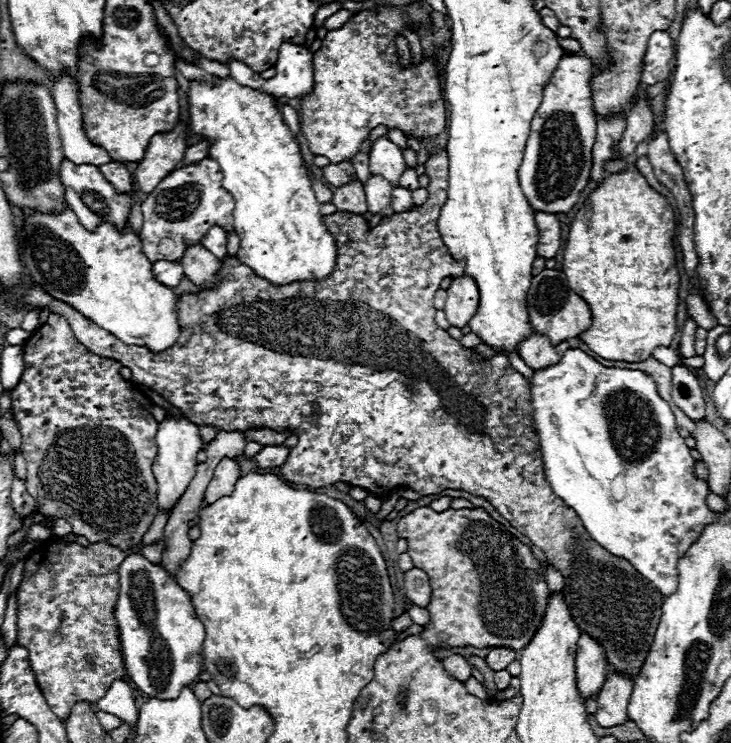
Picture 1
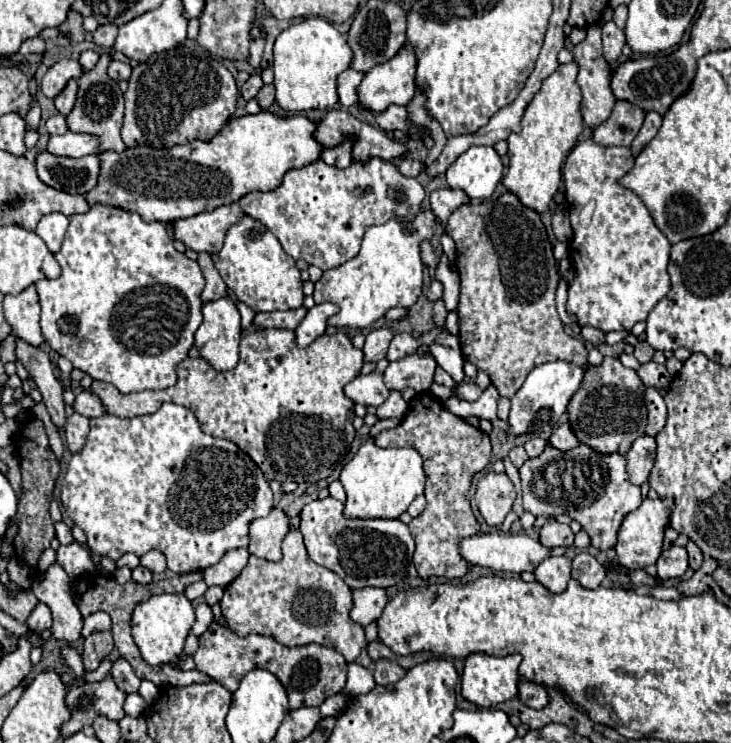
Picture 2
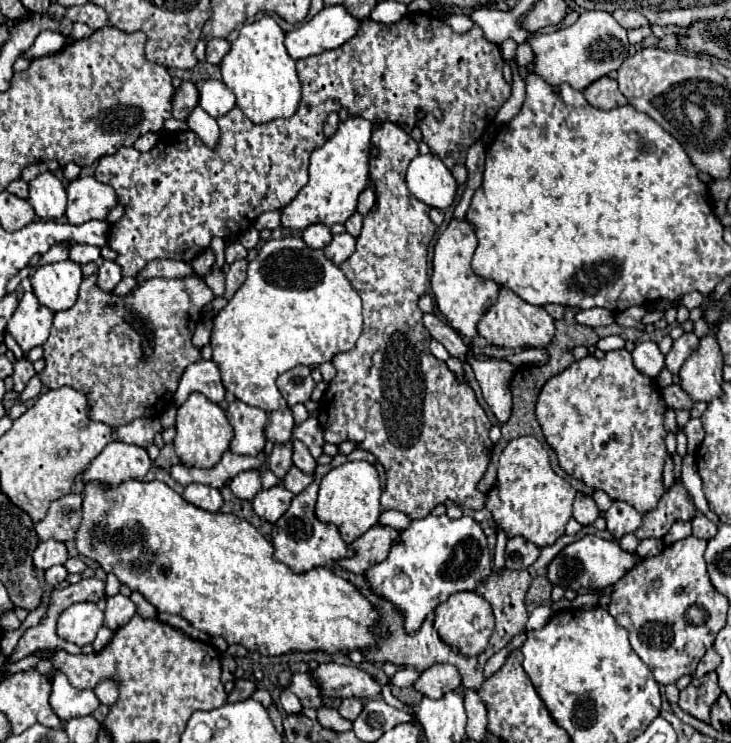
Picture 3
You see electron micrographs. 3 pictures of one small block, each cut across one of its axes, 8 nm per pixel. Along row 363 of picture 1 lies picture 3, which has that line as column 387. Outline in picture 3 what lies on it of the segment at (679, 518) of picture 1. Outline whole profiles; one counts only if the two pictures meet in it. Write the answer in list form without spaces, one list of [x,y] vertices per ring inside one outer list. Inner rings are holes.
[[[430,514],[422,520],[412,520],[412,524],[402,532],[402,544],[394,544],[382,564],[368,568],[366,578],[376,594],[388,598],[404,612],[406,630],[416,632],[440,602],[454,592],[474,590],[476,582],[486,580],[490,568],[492,558],[486,536],[472,516],[452,520],[446,514]]]

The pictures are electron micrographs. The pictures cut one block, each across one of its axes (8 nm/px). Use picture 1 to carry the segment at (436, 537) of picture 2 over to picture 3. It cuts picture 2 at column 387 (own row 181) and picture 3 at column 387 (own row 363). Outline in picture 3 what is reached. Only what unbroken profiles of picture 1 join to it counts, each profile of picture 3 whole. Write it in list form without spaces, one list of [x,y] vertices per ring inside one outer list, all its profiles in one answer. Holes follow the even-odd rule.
[[[382,122],[380,128],[374,128],[372,130],[372,144],[374,144],[374,156],[370,156],[370,178],[374,182],[374,192],[376,192],[376,204],[374,208],[364,216],[364,226],[362,226],[362,232],[358,236],[358,242],[356,242],[356,252],[340,264],[340,268],[346,272],[350,284],[354,286],[354,290],[360,294],[362,298],[362,306],[364,306],[364,330],[362,330],[362,336],[358,338],[358,344],[350,350],[350,352],[344,352],[344,354],[338,354],[334,356],[332,364],[336,366],[338,374],[336,378],[328,384],[328,390],[324,394],[324,400],[318,404],[318,422],[322,426],[322,432],[324,432],[324,440],[330,442],[330,444],[342,444],[344,440],[352,440],[358,444],[358,448],[364,448],[368,452],[372,452],[378,462],[384,466],[386,470],[386,490],[382,492],[382,510],[400,510],[404,514],[408,514],[412,520],[416,518],[426,518],[434,506],[438,504],[444,504],[444,502],[454,502],[458,506],[464,506],[464,508],[472,508],[472,510],[480,510],[484,508],[484,502],[486,502],[486,496],[482,492],[476,490],[476,484],[478,480],[484,476],[486,468],[488,468],[488,462],[490,462],[490,454],[492,454],[492,440],[488,438],[488,432],[492,428],[492,422],[488,420],[486,412],[482,410],[482,406],[478,404],[476,396],[474,396],[474,390],[468,386],[468,384],[460,384],[456,380],[456,376],[448,370],[446,362],[434,358],[434,354],[430,352],[430,332],[424,328],[422,324],[422,316],[424,312],[418,308],[418,302],[420,302],[420,296],[428,292],[428,260],[426,260],[426,252],[428,252],[428,244],[430,240],[434,238],[436,234],[436,224],[430,220],[430,206],[426,206],[424,202],[420,202],[418,198],[414,198],[410,192],[408,192],[408,186],[406,186],[406,168],[410,164],[410,160],[414,160],[414,156],[418,156],[418,142],[398,124],[394,122]]]

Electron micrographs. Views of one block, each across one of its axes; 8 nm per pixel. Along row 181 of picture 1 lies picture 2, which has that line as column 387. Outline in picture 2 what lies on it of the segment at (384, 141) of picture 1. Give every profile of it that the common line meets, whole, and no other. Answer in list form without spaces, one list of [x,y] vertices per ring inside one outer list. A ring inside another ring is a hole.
[[[380,372],[360,374],[344,388],[344,394],[350,400],[354,400],[356,404],[364,404],[364,406],[380,406],[390,396],[390,392],[392,390],[386,388]]]

